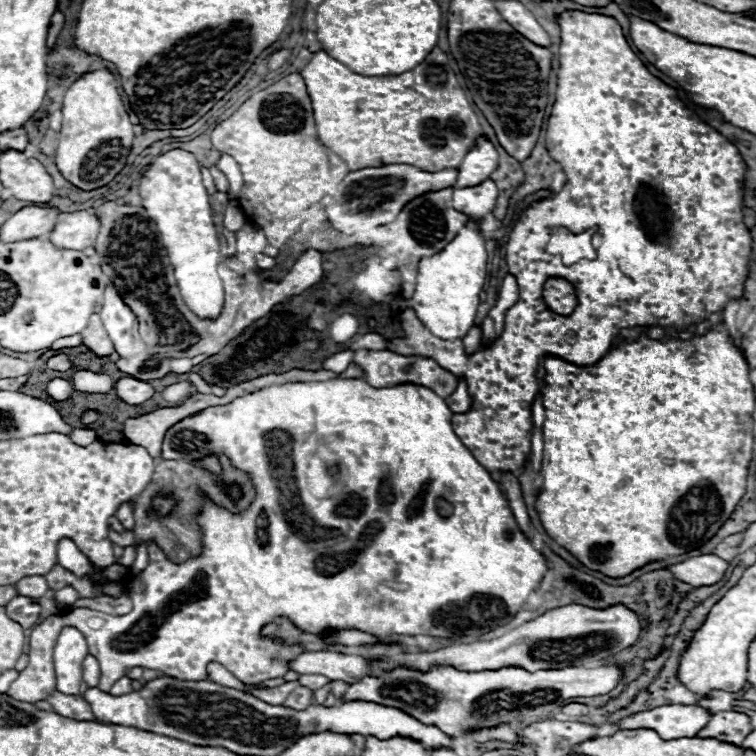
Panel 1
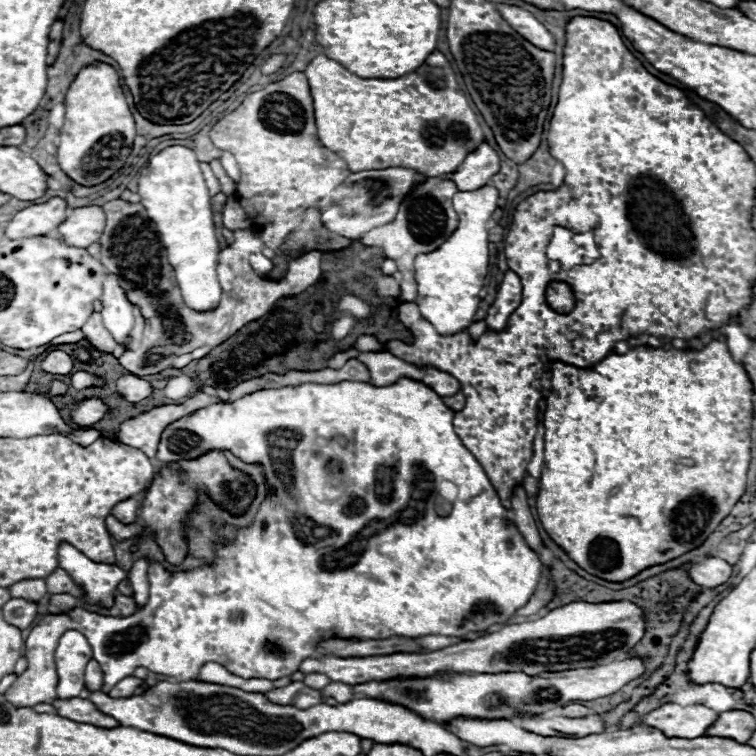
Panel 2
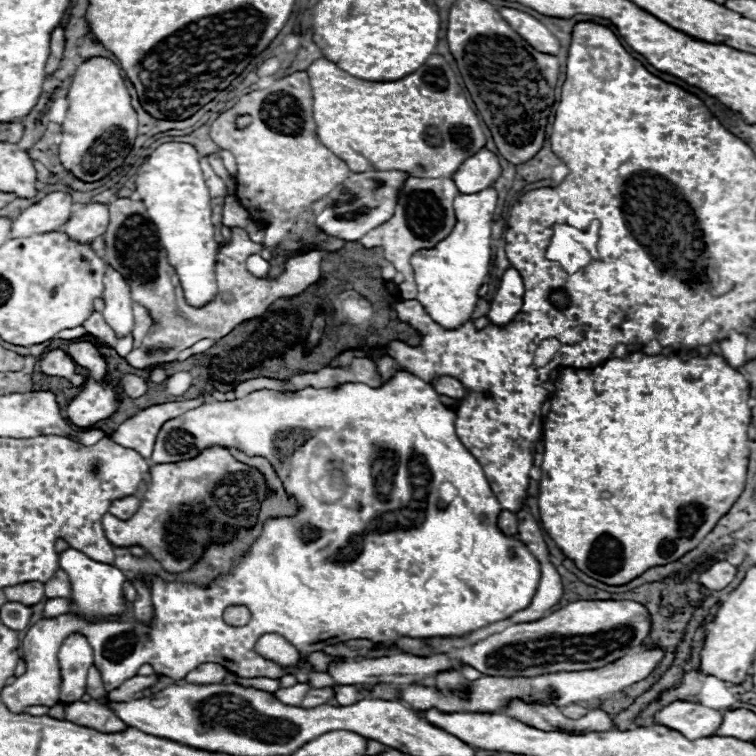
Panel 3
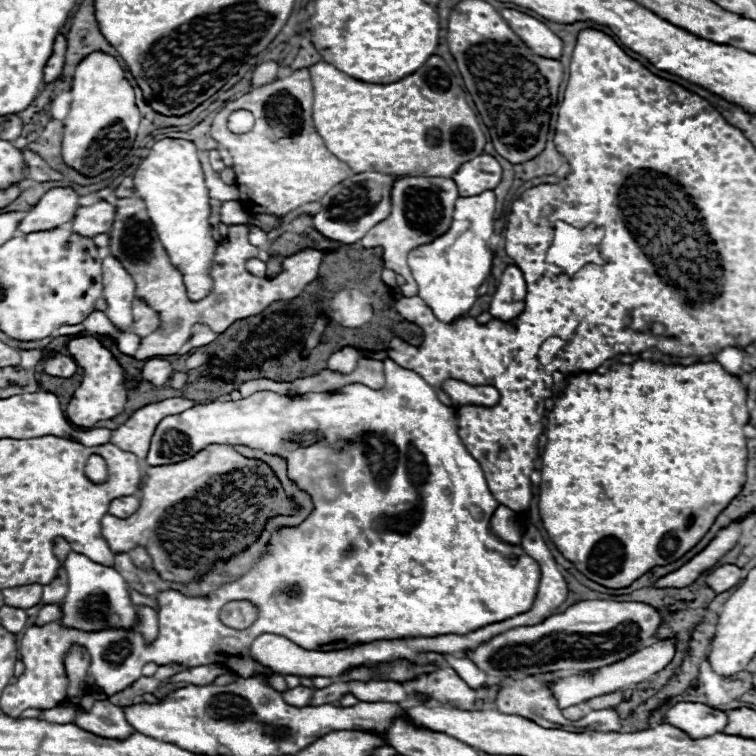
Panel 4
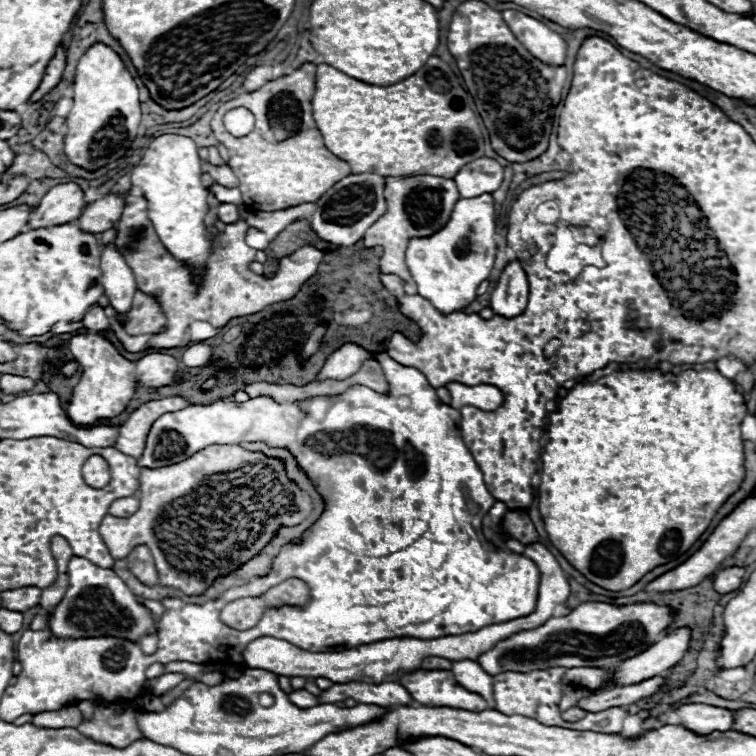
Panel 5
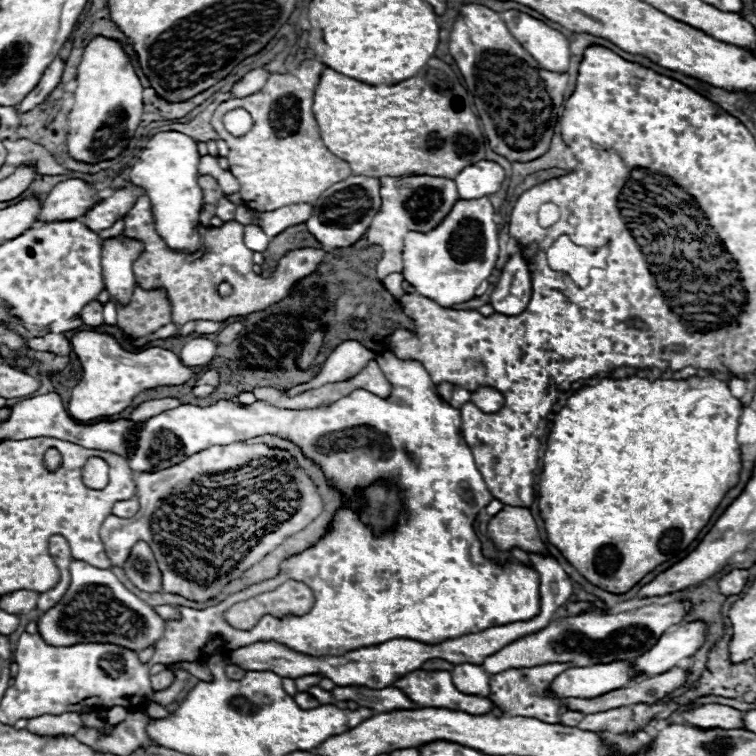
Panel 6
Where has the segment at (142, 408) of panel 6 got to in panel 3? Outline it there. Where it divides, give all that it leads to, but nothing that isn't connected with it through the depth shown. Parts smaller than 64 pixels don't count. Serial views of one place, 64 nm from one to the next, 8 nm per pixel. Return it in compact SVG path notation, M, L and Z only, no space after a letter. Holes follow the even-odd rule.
M204 396L194 398L194 400L182 400L182 402L166 402L166 404L156 404L150 408L140 410L136 416L128 418L124 424L118 426L118 430L110 436L116 444L124 446L124 448L132 448L138 454L142 454L142 458L150 458L152 454L152 446L156 440L156 434L160 430L160 426L168 420L168 418L176 418L192 408L196 408L198 404L204 404Z

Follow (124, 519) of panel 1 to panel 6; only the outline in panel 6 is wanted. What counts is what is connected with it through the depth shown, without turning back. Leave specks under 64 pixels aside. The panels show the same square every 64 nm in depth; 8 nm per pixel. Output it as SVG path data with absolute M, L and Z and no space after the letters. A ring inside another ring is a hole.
M126 500L126 502L116 502L112 509L112 514L120 518L134 516L138 512L138 502L136 500Z

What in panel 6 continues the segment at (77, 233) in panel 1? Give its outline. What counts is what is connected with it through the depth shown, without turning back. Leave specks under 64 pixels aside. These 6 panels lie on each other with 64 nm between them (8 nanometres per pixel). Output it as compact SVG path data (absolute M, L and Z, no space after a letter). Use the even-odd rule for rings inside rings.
M128 182L124 188L116 190L114 196L98 202L98 204L84 216L84 224L86 224L90 230L94 230L94 232L100 232L100 230L110 228L116 220L120 220L120 218L124 218L124 216L128 214L128 210L134 206L136 198L142 196L142 194L144 194L144 190L142 190L140 186L136 188L136 186L132 186L132 184Z

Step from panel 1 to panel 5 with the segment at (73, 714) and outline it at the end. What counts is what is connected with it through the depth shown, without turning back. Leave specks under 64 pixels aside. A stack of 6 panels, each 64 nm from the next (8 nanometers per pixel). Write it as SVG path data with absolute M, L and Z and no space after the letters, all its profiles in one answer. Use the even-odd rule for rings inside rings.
M100 702L94 718L84 720L78 726L78 732L86 734L86 738L94 742L106 742L114 748L126 748L134 740L142 738L142 732L136 724L136 714L126 712L122 716L114 716L114 704L110 702Z

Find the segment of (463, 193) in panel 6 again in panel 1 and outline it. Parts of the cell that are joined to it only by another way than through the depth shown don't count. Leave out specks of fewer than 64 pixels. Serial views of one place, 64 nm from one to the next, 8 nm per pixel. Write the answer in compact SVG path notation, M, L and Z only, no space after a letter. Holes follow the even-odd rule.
M484 136L474 144L474 148L464 156L458 166L458 188L478 186L498 168L498 152Z

